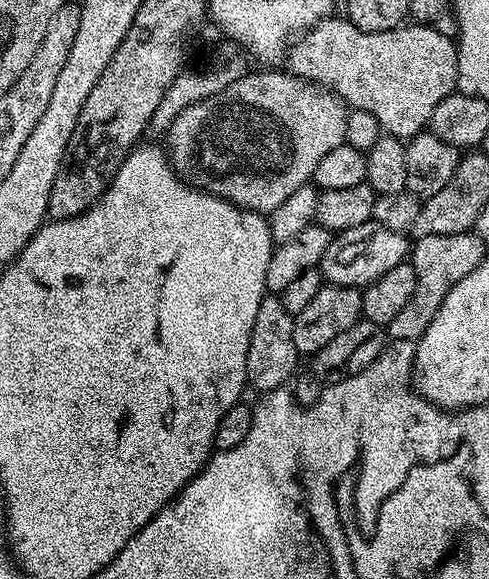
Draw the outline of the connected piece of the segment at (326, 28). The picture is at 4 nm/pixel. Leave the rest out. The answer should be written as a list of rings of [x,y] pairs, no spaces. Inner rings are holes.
[[[322,18],[288,45],[287,68],[294,76],[308,80],[310,84],[328,88],[340,100],[345,101],[349,108],[375,114],[388,135],[408,141],[417,133],[426,131],[435,106],[439,106],[439,102],[443,102],[443,98],[450,96],[457,88],[457,45],[454,37],[444,36],[439,29],[429,27],[433,26],[425,22],[402,22],[389,30],[368,32],[348,18]]]

